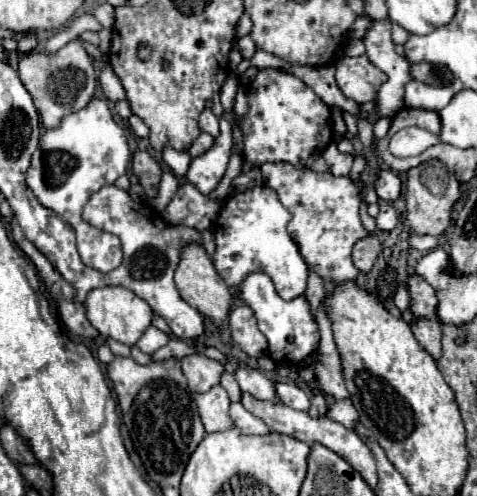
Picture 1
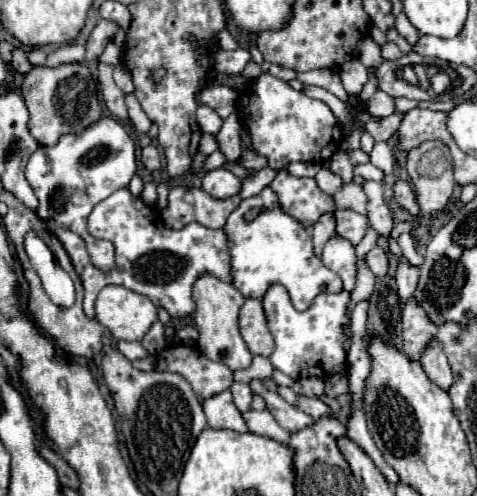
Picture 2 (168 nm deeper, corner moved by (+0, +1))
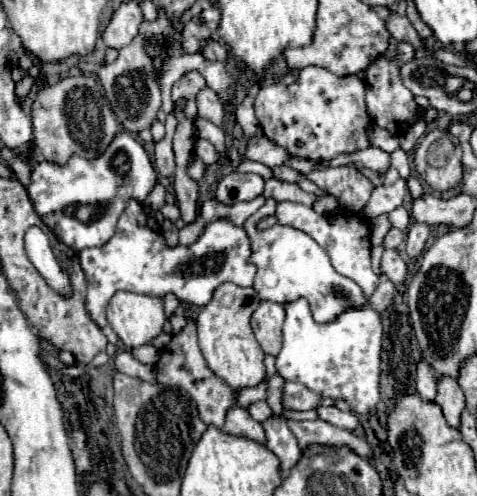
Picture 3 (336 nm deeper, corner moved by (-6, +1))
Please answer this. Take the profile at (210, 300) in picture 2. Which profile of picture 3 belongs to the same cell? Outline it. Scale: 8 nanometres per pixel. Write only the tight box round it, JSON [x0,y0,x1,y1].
[196,284,266,392]

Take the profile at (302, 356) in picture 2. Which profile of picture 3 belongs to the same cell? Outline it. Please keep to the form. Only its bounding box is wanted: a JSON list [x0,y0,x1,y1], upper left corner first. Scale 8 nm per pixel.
[276,298,382,414]

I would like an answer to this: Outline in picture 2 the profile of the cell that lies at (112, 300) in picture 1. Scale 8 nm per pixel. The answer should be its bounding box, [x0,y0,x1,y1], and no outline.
[96,286,158,340]

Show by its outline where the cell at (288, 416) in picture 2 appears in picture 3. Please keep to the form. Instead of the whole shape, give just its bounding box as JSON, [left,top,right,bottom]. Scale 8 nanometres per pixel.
[288,420,374,460]

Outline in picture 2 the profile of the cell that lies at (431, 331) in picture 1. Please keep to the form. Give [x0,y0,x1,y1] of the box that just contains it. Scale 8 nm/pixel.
[420,338,454,390]

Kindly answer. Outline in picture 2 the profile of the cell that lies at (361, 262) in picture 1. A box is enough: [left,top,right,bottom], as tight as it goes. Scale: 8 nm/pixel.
[366,246,388,276]

